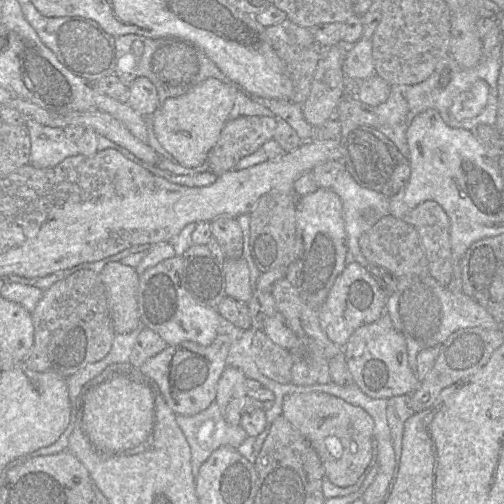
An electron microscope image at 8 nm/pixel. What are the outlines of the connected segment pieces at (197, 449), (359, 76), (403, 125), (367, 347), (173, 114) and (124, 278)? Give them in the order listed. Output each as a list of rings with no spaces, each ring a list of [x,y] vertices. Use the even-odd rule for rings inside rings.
[[[215,401],[196,415],[176,415],[176,421],[189,443],[195,477],[201,465],[220,446],[237,448],[248,437],[241,426],[232,426],[226,422]]]
[[[360,38],[355,44],[347,47],[342,71],[346,79],[358,82],[375,75],[371,39]]]
[[[495,50],[469,69],[461,68],[448,53],[425,81],[415,85],[392,86],[388,99],[374,107],[379,120],[378,130],[395,144],[403,156],[408,158],[407,129],[412,120],[425,110],[437,110],[443,121],[452,128],[472,131],[480,124],[495,127],[499,71],[500,61],[497,60]]]
[[[387,313],[355,330],[343,346],[343,355],[355,385],[371,398],[389,399],[411,394],[420,385],[409,365],[406,339],[394,328]]]
[[[208,78],[183,95],[167,98],[153,114],[153,130],[158,142],[182,166],[202,165],[229,120],[238,90],[233,83]]]
[[[119,261],[108,263],[99,273],[106,288],[110,317],[116,334],[130,333],[140,323],[137,291],[140,275]]]

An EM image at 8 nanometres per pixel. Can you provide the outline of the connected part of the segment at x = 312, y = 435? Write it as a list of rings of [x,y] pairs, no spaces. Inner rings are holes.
[[[299,393],[284,397],[282,416],[309,441],[334,485],[353,485],[371,462],[374,421],[361,407],[326,393]]]

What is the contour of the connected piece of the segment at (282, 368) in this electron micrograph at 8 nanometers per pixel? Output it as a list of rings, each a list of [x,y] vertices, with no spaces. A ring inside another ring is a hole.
[[[256,330],[251,348],[254,362],[264,376],[281,384],[291,382],[292,358],[288,349],[274,343],[262,330]]]

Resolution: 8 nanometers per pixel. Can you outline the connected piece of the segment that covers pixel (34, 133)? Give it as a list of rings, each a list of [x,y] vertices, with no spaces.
[[[26,120],[31,141],[30,164],[37,168],[52,168],[68,157],[79,154],[75,142],[69,140],[63,128],[53,128]]]

